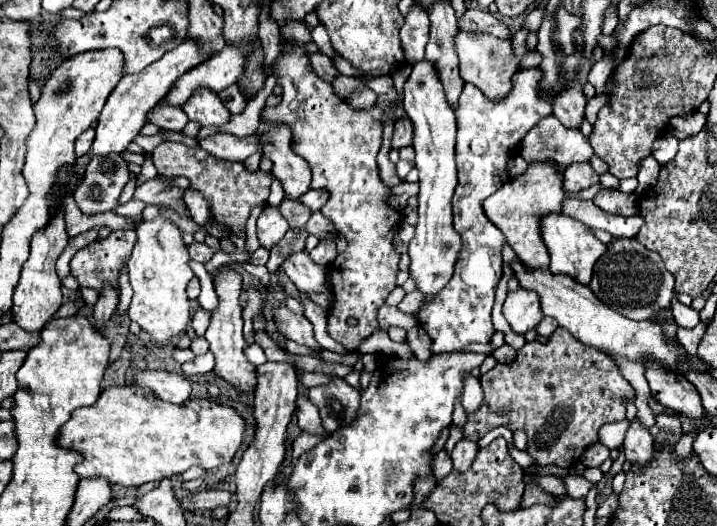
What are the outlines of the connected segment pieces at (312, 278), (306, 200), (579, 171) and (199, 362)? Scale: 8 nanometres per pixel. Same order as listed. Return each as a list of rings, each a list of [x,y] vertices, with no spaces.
[[[296,251],[282,263],[284,273],[290,277],[290,281],[298,287],[298,291],[316,291],[316,293],[328,293],[328,273],[322,265],[316,265],[308,251]]]
[[[310,189],[302,199],[300,199],[304,205],[308,205],[312,211],[318,211],[324,207],[324,203],[328,201],[328,191],[324,189]]]
[[[576,163],[564,171],[564,189],[578,193],[598,183],[598,173],[590,167],[590,163]]]
[[[210,351],[181,365],[184,375],[202,375],[202,373],[208,373],[212,369],[214,369],[214,355]]]

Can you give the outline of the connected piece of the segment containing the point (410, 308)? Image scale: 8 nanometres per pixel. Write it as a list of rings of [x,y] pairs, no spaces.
[[[412,291],[412,293],[408,293],[402,301],[400,301],[400,305],[398,305],[398,309],[402,311],[402,313],[416,313],[418,309],[420,309],[420,305],[422,305],[422,301],[424,301],[424,293],[422,291]]]

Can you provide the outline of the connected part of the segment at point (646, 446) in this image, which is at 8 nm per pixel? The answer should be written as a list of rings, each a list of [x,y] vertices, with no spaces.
[[[634,417],[630,421],[630,427],[626,431],[626,439],[624,439],[624,449],[626,449],[626,459],[630,463],[638,463],[638,465],[646,465],[652,459],[652,451],[654,451],[654,439],[648,431],[648,427],[644,427],[638,417]]]

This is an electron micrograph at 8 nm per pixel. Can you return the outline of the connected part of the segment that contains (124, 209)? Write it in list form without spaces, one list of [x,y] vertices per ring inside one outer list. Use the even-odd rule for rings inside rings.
[[[130,199],[126,205],[118,205],[118,207],[114,209],[114,213],[120,215],[120,217],[136,217],[136,215],[142,213],[144,207],[146,207],[146,203],[138,201],[138,199]]]

